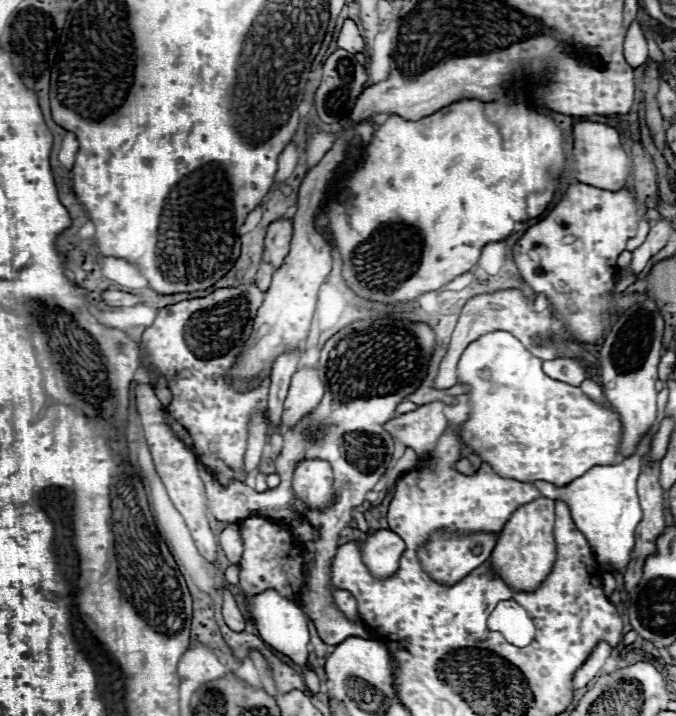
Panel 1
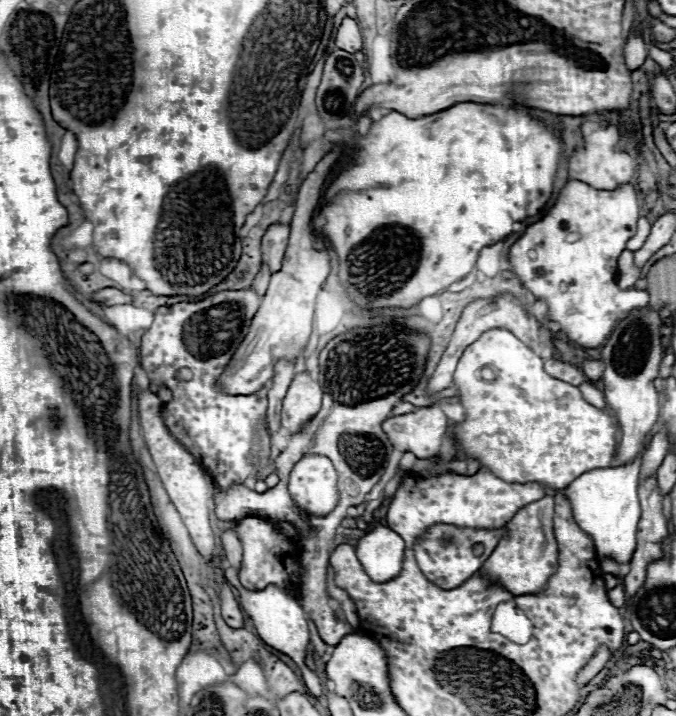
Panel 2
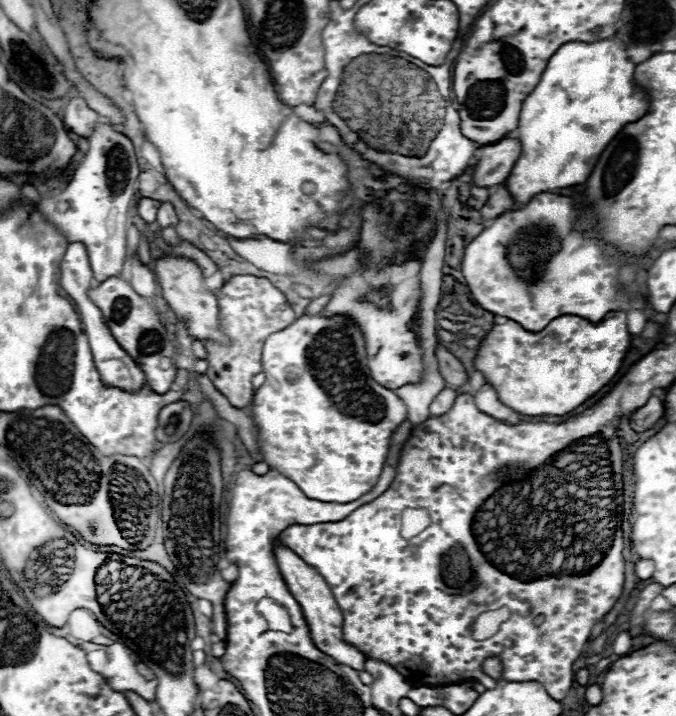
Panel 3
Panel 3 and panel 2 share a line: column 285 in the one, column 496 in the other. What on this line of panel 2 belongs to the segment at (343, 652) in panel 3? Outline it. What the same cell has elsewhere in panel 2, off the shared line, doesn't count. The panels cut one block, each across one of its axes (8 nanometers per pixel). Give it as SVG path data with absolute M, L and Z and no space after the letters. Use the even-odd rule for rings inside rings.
M544 496L524 508L506 524L506 536L498 542L490 558L482 564L482 572L492 582L502 584L512 594L538 594L544 590L548 578L554 574L558 564L558 546L552 532L554 520L554 498Z

